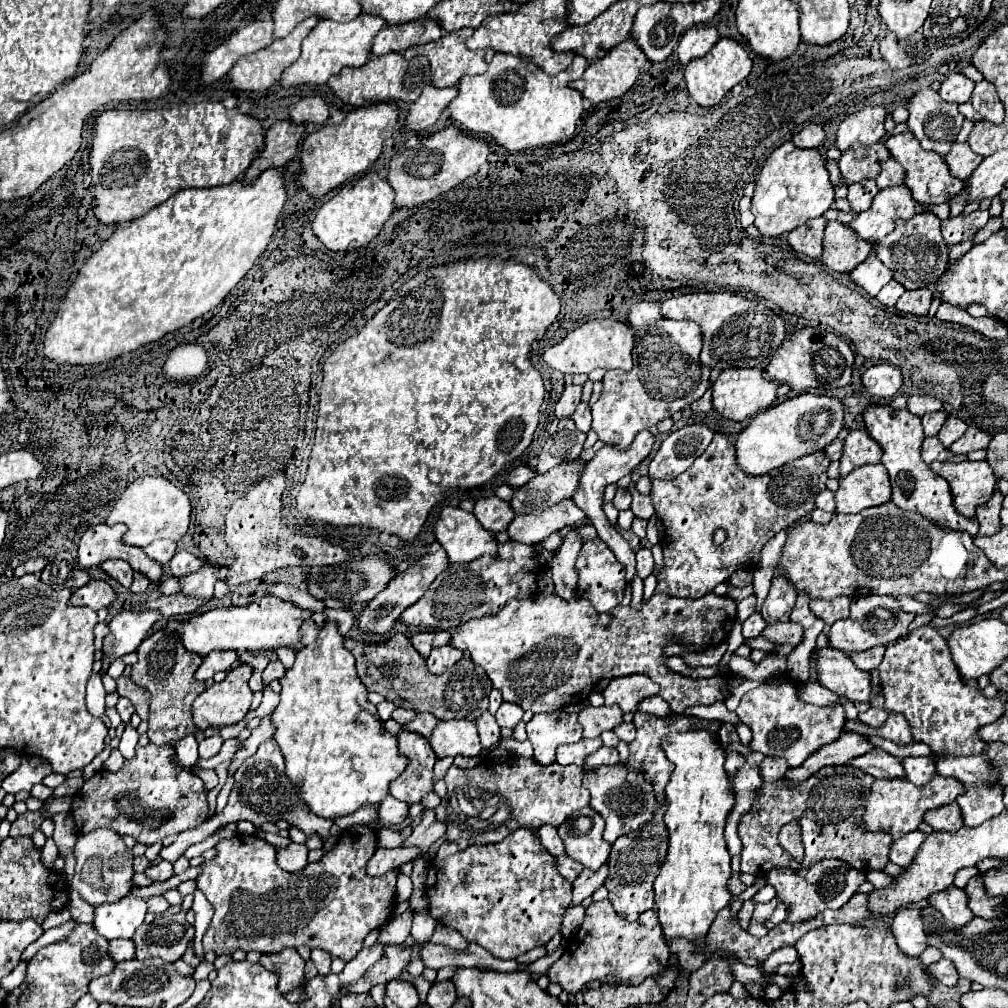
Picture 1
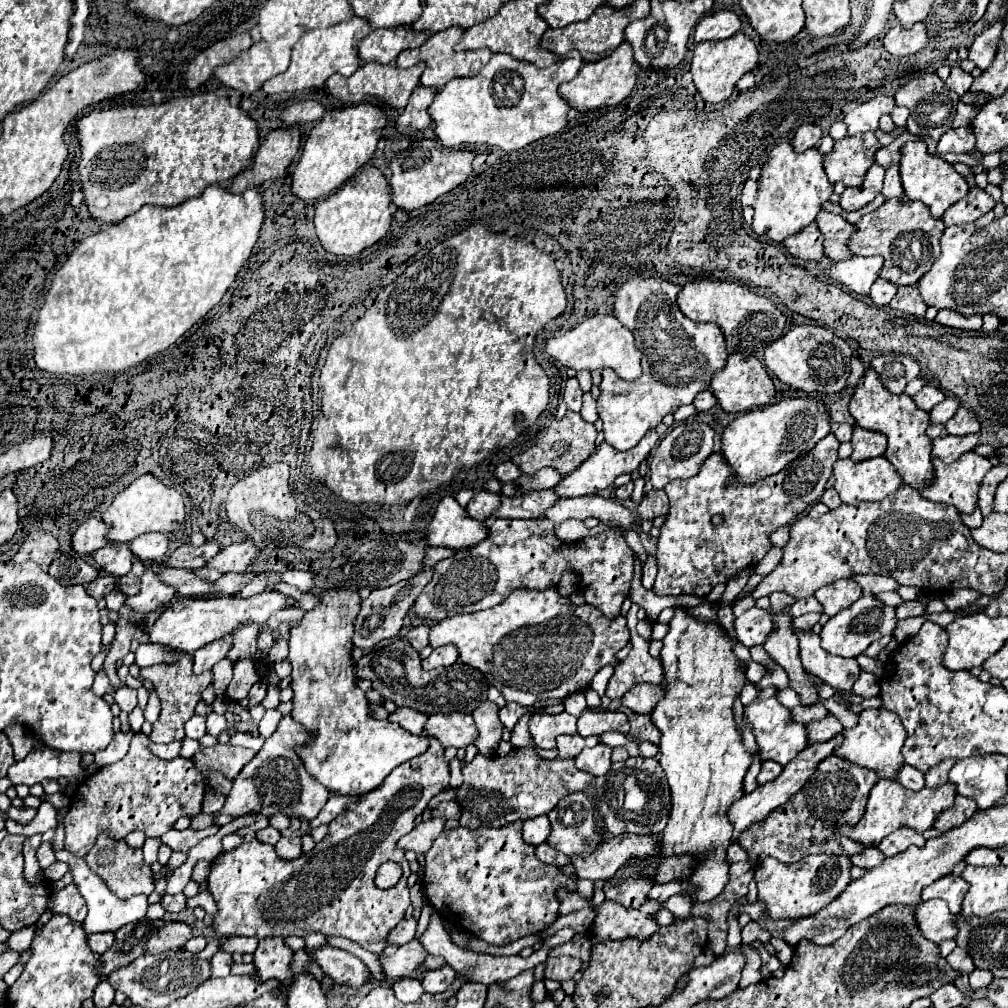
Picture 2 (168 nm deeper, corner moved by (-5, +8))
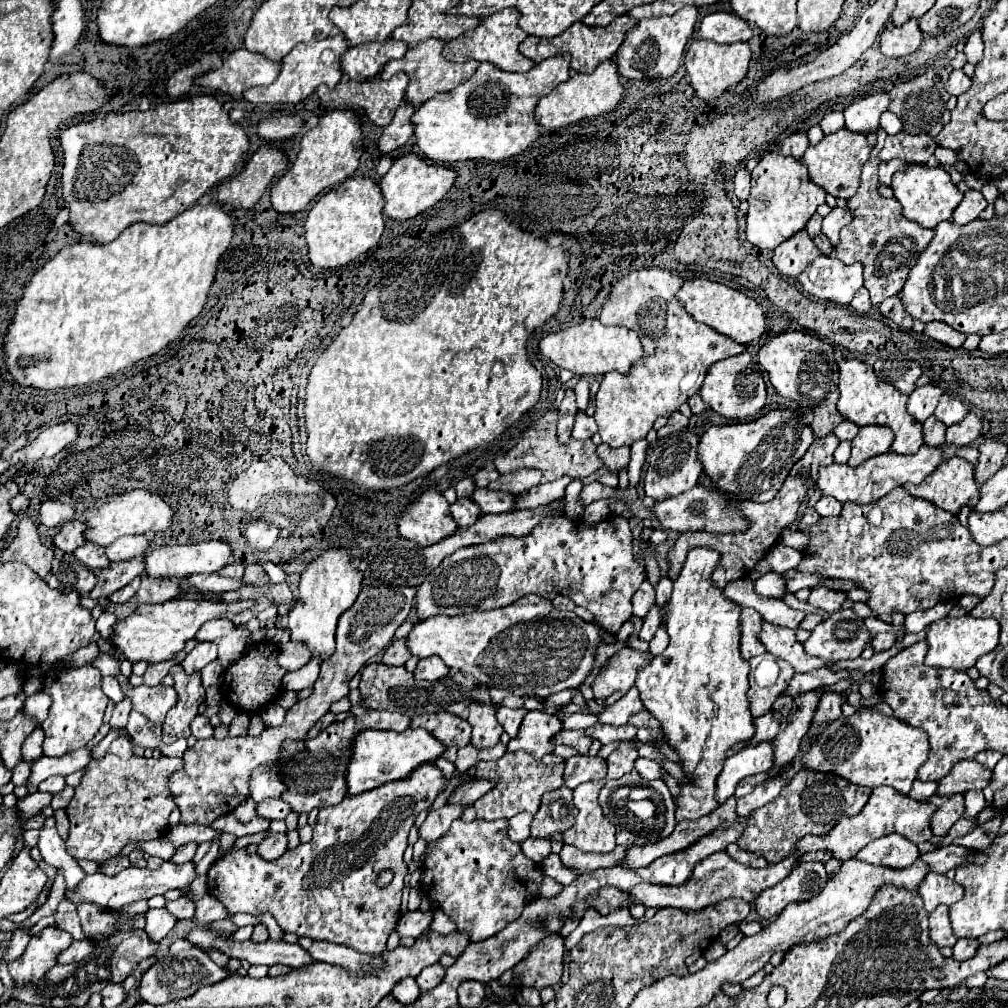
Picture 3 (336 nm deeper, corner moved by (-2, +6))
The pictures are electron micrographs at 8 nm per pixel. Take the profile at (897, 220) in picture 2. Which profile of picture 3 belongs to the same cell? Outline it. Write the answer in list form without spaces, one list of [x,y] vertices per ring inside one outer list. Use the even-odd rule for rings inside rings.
[[[879,128],[877,143],[872,148],[870,158],[863,166],[861,186],[853,198],[847,200],[847,206],[853,214],[851,224],[841,230],[841,242],[835,248],[835,256],[843,264],[861,262],[865,268],[865,288],[871,296],[871,306],[881,304],[885,298],[895,296],[907,280],[909,270],[915,266],[919,254],[927,248],[933,238],[933,230],[919,226],[913,220],[907,220],[899,210],[901,204],[897,200],[889,200],[879,196],[879,182],[877,182],[878,154],[884,146],[887,134]]]

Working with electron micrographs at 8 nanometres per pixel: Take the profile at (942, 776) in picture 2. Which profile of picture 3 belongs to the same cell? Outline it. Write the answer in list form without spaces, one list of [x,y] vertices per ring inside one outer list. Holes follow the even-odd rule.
[[[961,760],[945,778],[939,780],[937,794],[963,794],[965,790],[983,790],[991,776],[991,770],[985,770],[985,766],[977,764],[975,760]]]

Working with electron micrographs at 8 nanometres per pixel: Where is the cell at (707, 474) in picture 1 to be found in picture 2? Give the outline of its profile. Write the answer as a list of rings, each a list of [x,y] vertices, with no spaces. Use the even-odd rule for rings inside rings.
[[[828,434],[810,452],[792,460],[788,468],[756,484],[740,484],[722,452],[712,452],[696,476],[666,484],[664,492],[670,500],[670,512],[668,522],[660,528],[658,576],[652,590],[658,596],[694,594],[702,598],[716,584],[728,582],[738,570],[754,568],[772,548],[768,536],[780,526],[790,526],[790,520],[796,520],[810,504],[820,500],[832,476],[838,446],[836,436]],[[714,514],[722,514],[726,522],[714,526]]]

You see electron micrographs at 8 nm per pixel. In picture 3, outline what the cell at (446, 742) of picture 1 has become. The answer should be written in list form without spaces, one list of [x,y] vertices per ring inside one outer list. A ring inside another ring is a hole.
[[[435,712],[435,714],[421,714],[411,720],[411,728],[425,728],[437,740],[441,740],[447,748],[461,748],[469,744],[471,726],[467,720],[449,714],[449,712]]]

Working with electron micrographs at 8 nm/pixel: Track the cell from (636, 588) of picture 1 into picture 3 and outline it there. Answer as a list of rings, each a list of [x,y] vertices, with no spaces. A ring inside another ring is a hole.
[[[619,650],[615,656],[607,662],[607,666],[599,672],[599,676],[593,682],[593,694],[595,700],[607,698],[613,692],[627,692],[629,688],[635,686],[635,678],[639,670],[651,662],[649,652],[639,652],[639,650]]]

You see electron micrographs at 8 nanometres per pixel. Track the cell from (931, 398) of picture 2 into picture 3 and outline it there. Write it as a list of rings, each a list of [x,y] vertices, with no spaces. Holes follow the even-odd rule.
[[[933,384],[915,388],[913,394],[909,396],[907,412],[909,412],[911,416],[915,416],[915,420],[925,422],[925,420],[935,412],[941,394],[943,394],[943,390],[941,390],[939,386],[933,386]]]

